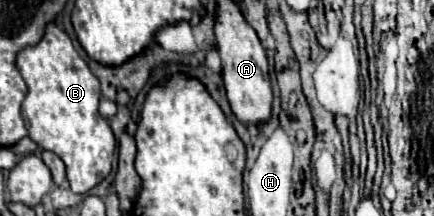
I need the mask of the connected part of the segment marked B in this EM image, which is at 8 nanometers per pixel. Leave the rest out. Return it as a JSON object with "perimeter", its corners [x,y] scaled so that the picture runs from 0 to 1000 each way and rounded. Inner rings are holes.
{"perimeter":[[[122,102],[108,111],[104,157],[85,204],[58,213],[39,250],[39,315],[62,389],[62,444],[48,481],[48,537],[58,556],[67,639],[90,685],[127,704],[145,741],[150,787],[154,787],[154,833],[159,833],[168,889],[177,889],[177,898],[205,889],[256,796],[256,741],[260,741],[260,704],[265,704],[265,630],[256,611],[256,583],[242,546],[228,537],[228,509],[224,509],[228,463],[233,463],[233,389],[228,389],[224,352],[205,324],[200,287],[168,222],[168,194],[150,157],[150,139],[141,139]]]}

